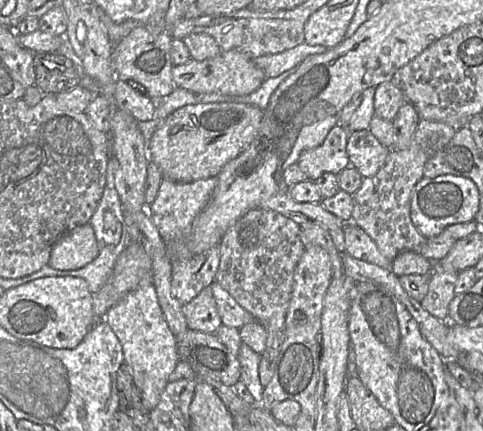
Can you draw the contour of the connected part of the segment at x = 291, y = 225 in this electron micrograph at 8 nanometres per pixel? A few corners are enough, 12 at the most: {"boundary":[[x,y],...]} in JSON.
{"boundary":[[253,208],[220,241],[215,282],[268,333],[285,339],[301,225]]}

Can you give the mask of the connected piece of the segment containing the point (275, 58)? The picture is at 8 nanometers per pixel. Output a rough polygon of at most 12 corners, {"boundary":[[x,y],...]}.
{"boundary":[[305,42],[254,58],[267,78],[279,76],[306,57],[328,49]]}

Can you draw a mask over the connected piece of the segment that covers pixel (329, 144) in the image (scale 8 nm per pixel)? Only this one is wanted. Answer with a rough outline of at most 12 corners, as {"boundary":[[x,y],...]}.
{"boundary":[[334,126],[321,145],[304,151],[297,165],[315,181],[350,165],[350,132]]}

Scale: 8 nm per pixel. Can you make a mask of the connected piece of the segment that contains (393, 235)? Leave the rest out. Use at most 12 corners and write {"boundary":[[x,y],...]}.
{"boundary":[[420,120],[353,194],[352,222],[393,260],[426,239],[410,216],[428,160],[457,130]]}

